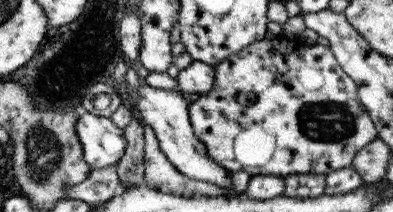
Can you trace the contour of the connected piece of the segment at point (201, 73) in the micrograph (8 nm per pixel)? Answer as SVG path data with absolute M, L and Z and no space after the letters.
M192 60L189 65L181 69L175 77L179 91L187 92L191 97L206 93L213 84L214 67Z

